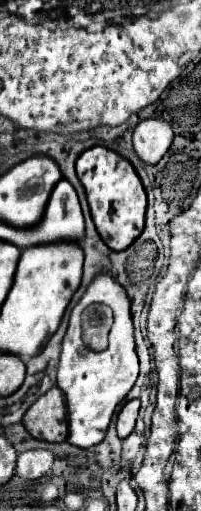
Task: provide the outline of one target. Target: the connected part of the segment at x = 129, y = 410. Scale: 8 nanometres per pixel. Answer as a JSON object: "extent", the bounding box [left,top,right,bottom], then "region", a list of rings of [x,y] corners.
{"extent":[117,399,139,439],"region":[[[131,399],[123,405],[123,409],[117,415],[117,435],[119,435],[119,439],[125,439],[133,431],[137,413],[139,413],[139,399]]]}

